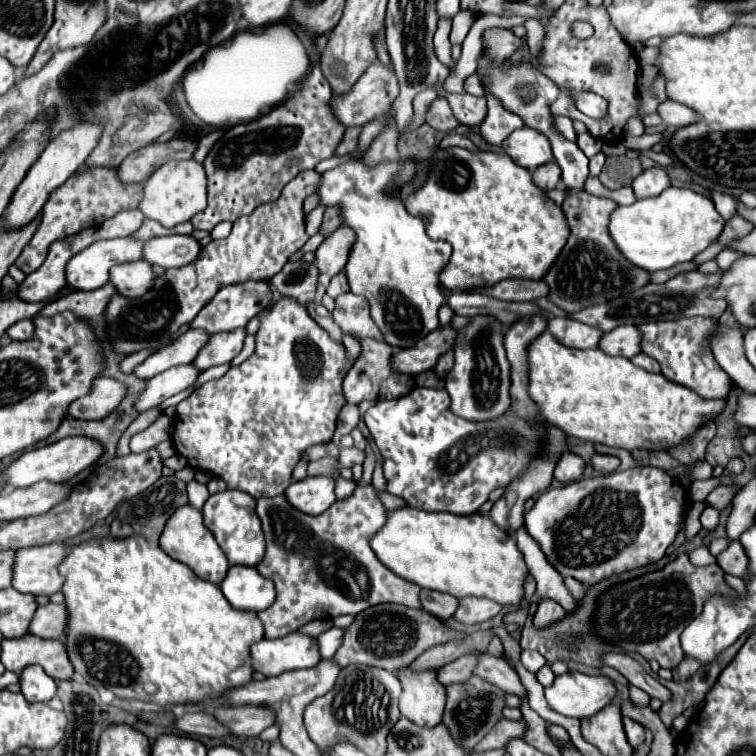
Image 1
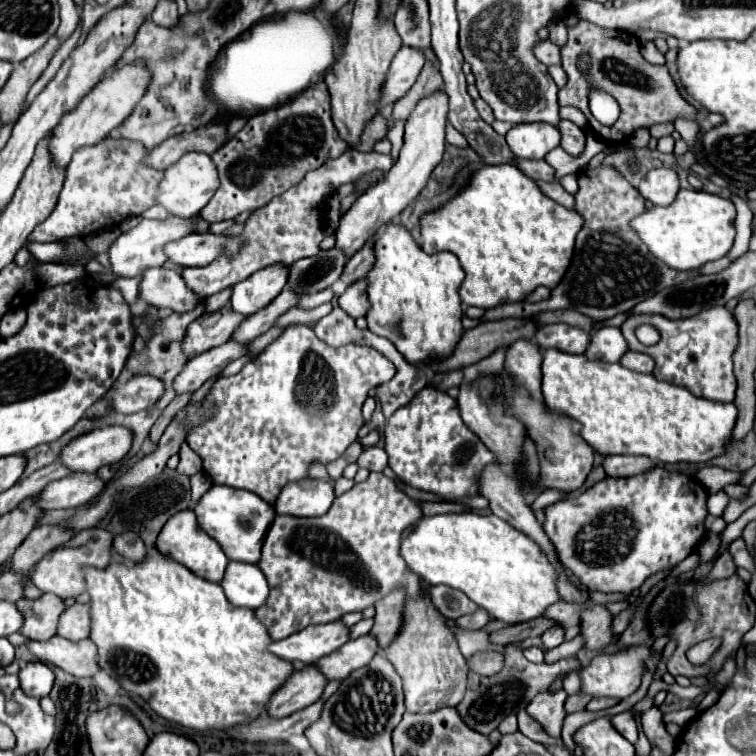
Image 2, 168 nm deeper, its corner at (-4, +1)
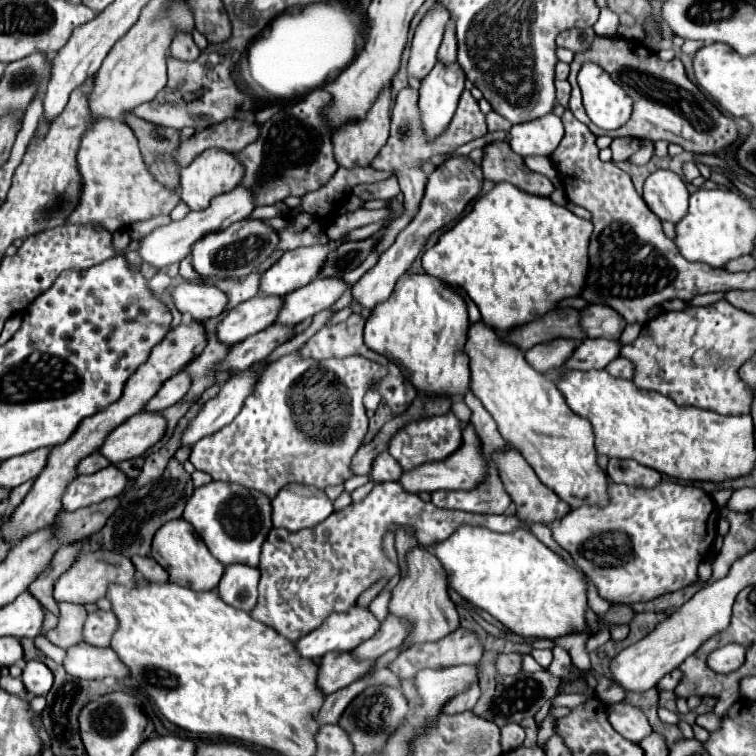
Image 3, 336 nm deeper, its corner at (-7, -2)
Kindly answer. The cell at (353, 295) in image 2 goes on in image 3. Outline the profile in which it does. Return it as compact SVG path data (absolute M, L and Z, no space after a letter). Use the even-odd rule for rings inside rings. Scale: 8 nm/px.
M455 155L451 159L447 159L443 165L439 165L431 175L429 175L429 181L427 181L427 187L425 187L425 197L419 205L419 211L417 215L411 219L411 223L397 235L395 243L379 257L377 265L373 269L369 269L353 287L353 297L355 301L365 307L365 309L373 309L375 305L379 305L379 301L385 301L393 287L395 287L395 281L409 271L411 263L415 261L415 257L421 253L421 249L425 247L425 243L429 241L431 233L435 233L437 229L445 227L447 223L455 221L467 207L467 203L479 195L483 187L483 171L477 163L473 163L467 155Z

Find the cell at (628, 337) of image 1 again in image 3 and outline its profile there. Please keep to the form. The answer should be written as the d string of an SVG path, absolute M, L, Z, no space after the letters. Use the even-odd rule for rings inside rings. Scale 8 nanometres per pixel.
M583 339L575 347L575 353L571 353L571 357L561 365L561 369L579 369L579 371L603 369L617 355L619 355L619 341Z

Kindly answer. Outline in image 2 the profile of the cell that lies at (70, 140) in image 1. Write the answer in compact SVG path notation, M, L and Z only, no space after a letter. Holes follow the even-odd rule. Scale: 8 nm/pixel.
M140 62L128 64L120 70L114 70L110 76L102 78L100 84L96 84L88 92L88 96L84 96L84 100L78 104L78 108L74 108L70 114L64 114L60 124L52 130L52 136L48 142L48 152L52 156L54 166L64 170L76 150L80 150L84 146L96 146L100 140L104 140L110 134L110 130L120 126L124 122L124 118L130 116L130 112L134 110L138 100L144 96L148 82L150 82L150 74Z

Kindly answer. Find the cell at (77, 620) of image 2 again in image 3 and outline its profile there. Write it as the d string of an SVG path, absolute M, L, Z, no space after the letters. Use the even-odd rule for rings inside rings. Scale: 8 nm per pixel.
M97 611L89 613L85 627L83 627L83 637L87 643L97 645L97 647L109 647L111 643L111 633L115 633L117 621L115 615L109 611Z

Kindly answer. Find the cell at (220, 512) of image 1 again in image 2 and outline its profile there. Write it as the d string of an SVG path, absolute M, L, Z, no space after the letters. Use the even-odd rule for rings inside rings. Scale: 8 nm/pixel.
M214 484L200 498L200 502L194 508L194 514L198 518L200 528L222 546L228 560L258 564L262 542L268 526L272 524L272 518L276 516L276 510L254 492Z

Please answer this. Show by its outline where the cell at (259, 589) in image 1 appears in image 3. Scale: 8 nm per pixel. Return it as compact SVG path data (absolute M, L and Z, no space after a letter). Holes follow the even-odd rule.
M229 565L225 567L217 589L225 603L241 611L251 611L257 603L257 583L259 569L249 565Z

